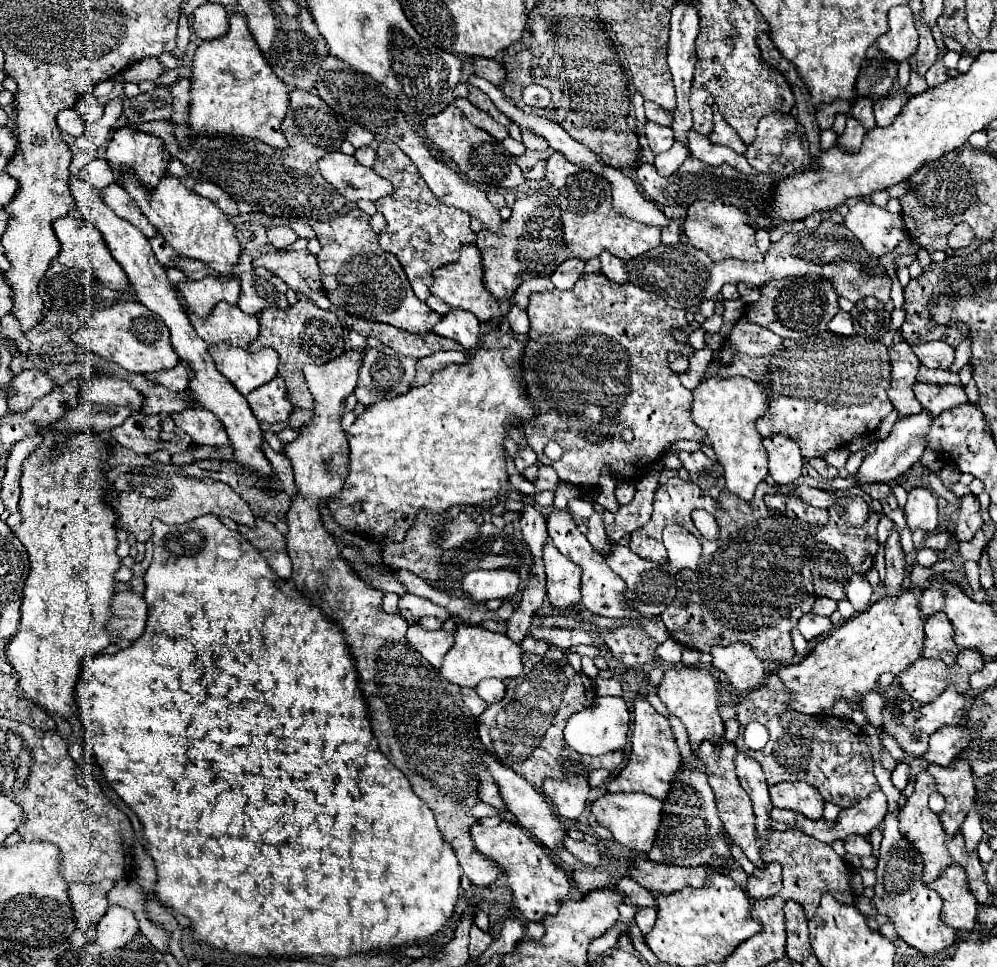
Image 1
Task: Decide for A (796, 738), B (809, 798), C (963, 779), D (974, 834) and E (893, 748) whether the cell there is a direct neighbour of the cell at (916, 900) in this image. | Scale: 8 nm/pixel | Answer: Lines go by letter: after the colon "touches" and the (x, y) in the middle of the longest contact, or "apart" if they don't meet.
A: touches (871, 757)
B: apart
C: apart
D: apart
E: touches (879, 738)

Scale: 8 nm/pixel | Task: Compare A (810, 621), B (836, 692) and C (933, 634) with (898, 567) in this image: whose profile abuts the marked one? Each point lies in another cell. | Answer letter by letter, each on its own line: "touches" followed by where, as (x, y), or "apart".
A: apart
B: touches (894, 595)
C: apart

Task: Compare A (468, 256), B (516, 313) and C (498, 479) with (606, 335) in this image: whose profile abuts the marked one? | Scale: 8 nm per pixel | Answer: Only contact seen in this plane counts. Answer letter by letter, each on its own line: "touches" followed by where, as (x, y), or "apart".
A: apart
B: touches (529, 321)
C: touches (527, 389)

